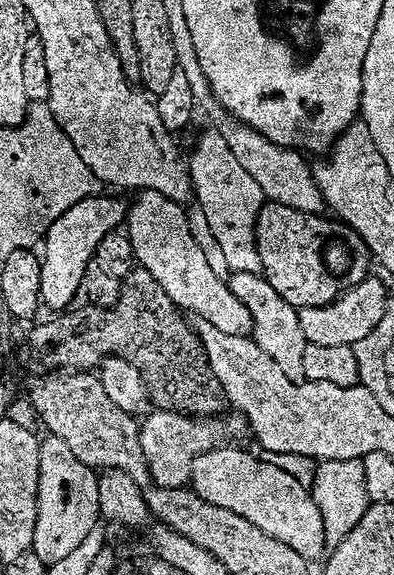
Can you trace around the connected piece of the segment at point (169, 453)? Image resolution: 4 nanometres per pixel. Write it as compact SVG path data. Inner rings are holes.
M149 411L145 420L139 421L140 446L148 466L151 483L158 488L182 488L189 483L192 463L211 448L221 447L224 424L220 418L183 416L181 412Z

